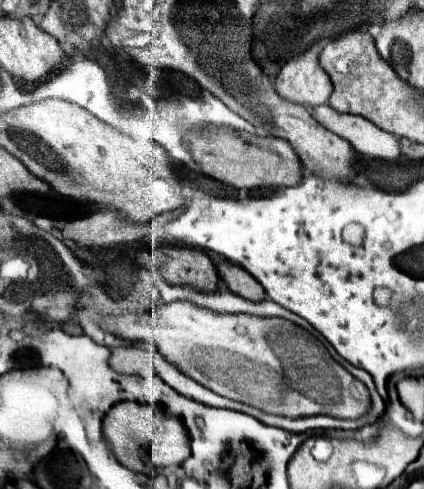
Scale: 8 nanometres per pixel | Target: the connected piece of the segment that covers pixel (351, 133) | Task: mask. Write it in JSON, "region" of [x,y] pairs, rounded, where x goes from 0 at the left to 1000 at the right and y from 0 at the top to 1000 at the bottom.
{"region":[[[776,213],[743,217],[733,233],[748,249],[757,249],[757,258],[814,282],[842,315],[894,327],[941,323],[941,282],[889,262],[880,249],[861,245],[856,237],[804,233],[785,225]]]}

